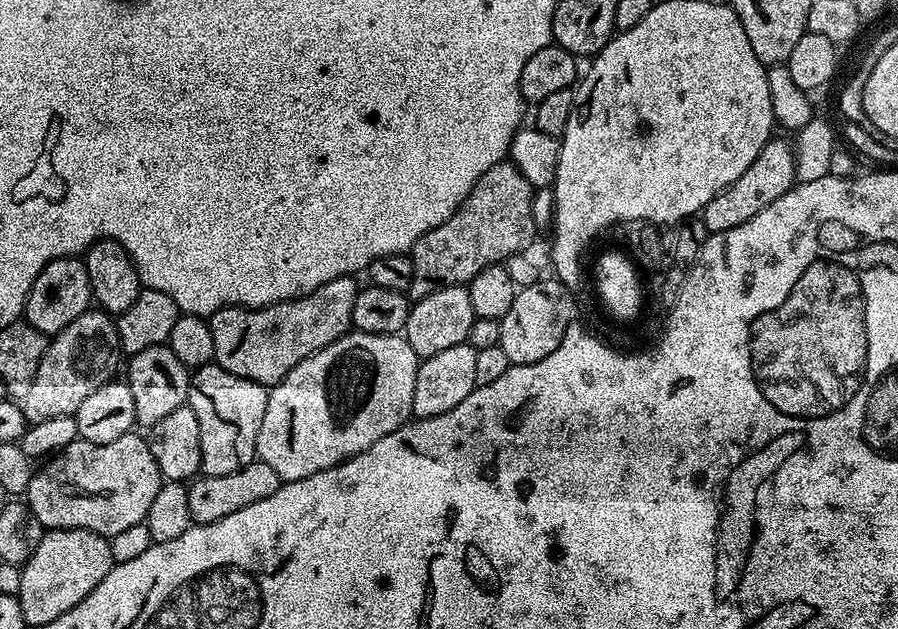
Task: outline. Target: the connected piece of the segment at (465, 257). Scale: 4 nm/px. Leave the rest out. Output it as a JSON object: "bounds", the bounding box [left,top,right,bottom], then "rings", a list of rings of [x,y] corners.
{"bounds":[410,162,538,298],"rings":[[[510,162],[490,166],[490,170],[486,170],[486,174],[478,178],[478,182],[474,182],[474,190],[470,190],[458,210],[454,210],[454,214],[450,214],[450,218],[446,218],[442,226],[434,226],[434,230],[422,234],[422,238],[418,238],[418,242],[413,246],[410,255],[416,279],[412,282],[411,295],[419,298],[445,284],[466,286],[482,270],[495,264],[503,265],[505,260],[519,252],[527,253],[538,232],[532,209],[533,191],[532,184],[526,182],[526,178],[522,178],[520,171]]]}

